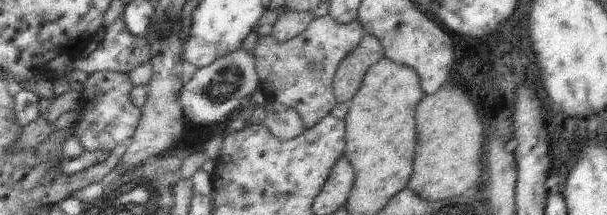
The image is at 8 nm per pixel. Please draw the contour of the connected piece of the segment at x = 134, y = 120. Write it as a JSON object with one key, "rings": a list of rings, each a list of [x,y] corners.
{"rings":[[[97,71],[87,77],[85,89],[81,95],[80,108],[83,110],[83,118],[74,130],[74,136],[84,150],[110,152],[135,134],[141,116],[141,108],[133,106],[129,98],[135,85],[128,73]]]}

